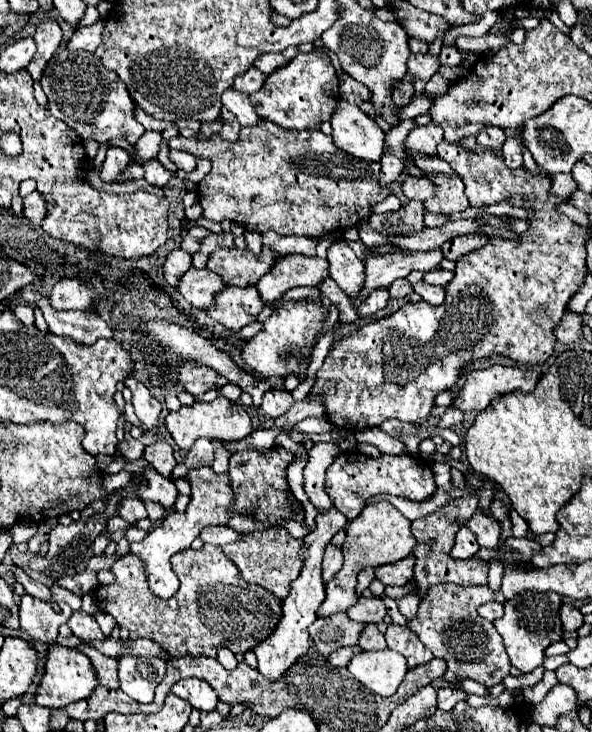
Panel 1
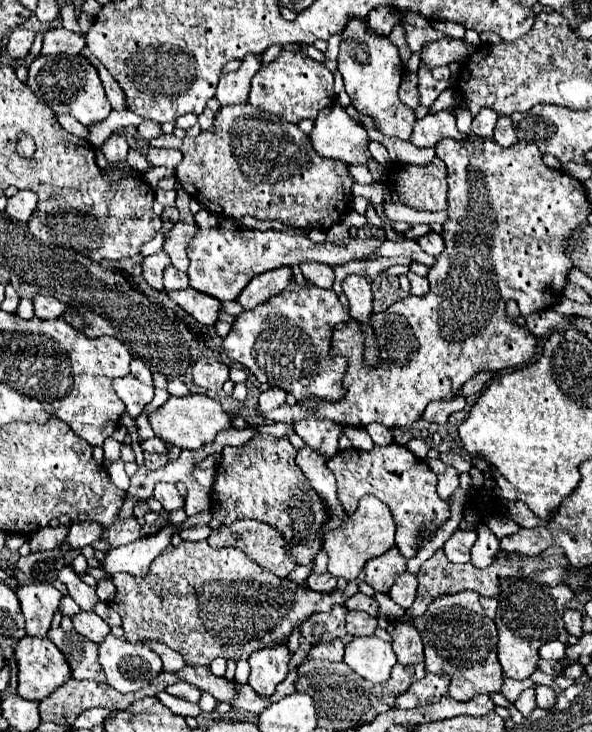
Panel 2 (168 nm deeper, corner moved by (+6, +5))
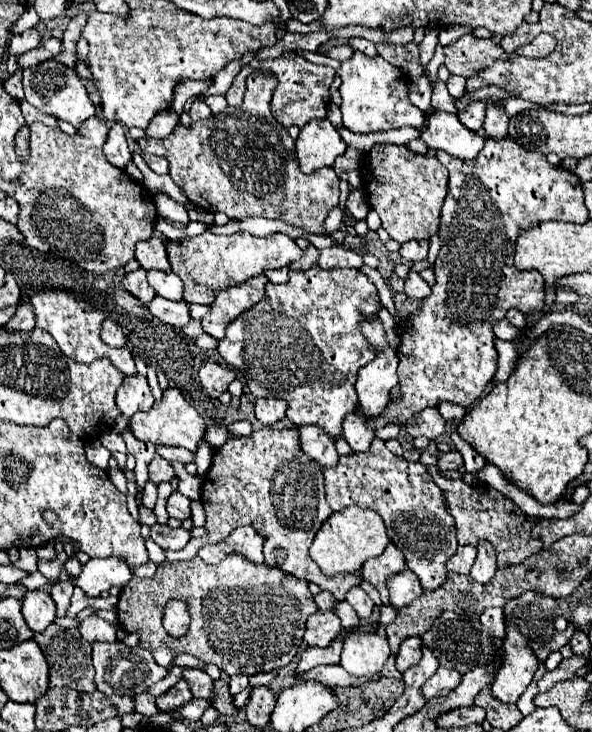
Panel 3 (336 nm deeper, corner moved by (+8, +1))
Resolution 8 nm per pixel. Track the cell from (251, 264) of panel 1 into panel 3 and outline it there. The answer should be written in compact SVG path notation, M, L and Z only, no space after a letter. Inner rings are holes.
M246 231L234 235L212 235L202 233L196 237L186 237L182 241L168 243L168 259L172 271L184 281L184 299L188 303L210 305L216 299L216 293L232 285L244 283L252 277L264 275L268 269L286 267L302 257L302 249L284 233L274 233L268 237L254 237Z

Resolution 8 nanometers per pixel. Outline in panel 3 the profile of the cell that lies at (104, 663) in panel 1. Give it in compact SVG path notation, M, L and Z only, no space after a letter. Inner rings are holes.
M50 623L44 631L34 635L36 643L42 647L48 665L50 665L50 687L70 687L76 691L92 693L96 691L94 685L94 667L92 667L92 645L84 641L76 627L64 629L56 623Z

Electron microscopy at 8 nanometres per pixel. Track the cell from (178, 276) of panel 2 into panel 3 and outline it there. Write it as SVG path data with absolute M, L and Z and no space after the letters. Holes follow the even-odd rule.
M148 271L148 283L154 287L156 295L162 295L170 301L180 301L182 299L182 281L176 277L172 271Z

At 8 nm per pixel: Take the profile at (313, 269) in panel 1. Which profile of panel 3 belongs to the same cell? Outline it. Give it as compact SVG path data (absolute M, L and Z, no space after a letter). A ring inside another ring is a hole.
M260 275L260 279L250 279L248 283L240 283L240 287L228 287L228 291L220 291L220 295L216 295L216 303L212 303L210 315L202 319L204 331L214 339L222 339L228 323L264 297L266 285L268 279Z

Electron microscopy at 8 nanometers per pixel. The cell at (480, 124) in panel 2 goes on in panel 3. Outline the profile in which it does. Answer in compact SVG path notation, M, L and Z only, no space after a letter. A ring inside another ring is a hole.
M476 101L476 103L468 105L468 109L458 111L458 117L468 129L480 131L484 127L484 119L486 119L486 105L482 101Z

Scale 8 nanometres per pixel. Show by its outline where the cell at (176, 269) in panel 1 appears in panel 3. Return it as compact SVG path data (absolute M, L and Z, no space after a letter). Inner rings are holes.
M144 269L126 273L126 277L124 277L124 289L130 291L134 297L138 297L142 303L150 303L156 297L156 293L152 291L150 283L146 281L146 271Z

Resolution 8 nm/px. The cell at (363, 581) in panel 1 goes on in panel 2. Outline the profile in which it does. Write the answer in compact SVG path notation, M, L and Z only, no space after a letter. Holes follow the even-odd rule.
M206 539L204 541L182 541L178 547L168 545L162 555L152 563L150 575L134 577L118 573L112 577L116 585L116 597L110 603L114 611L122 617L122 629L126 633L126 641L160 641L170 649L178 651L188 665L204 665L208 667L212 659L224 657L232 661L248 659L254 651L262 647L274 647L274 643L288 643L294 627L300 627L312 613L316 611L332 611L334 605L346 603L348 597L358 593L358 585L364 579L360 573L358 579L350 581L344 591L334 591L330 595L314 593L306 587L298 587L290 583L290 577L276 577L274 573L258 567L250 561L242 551L234 547L212 549Z

